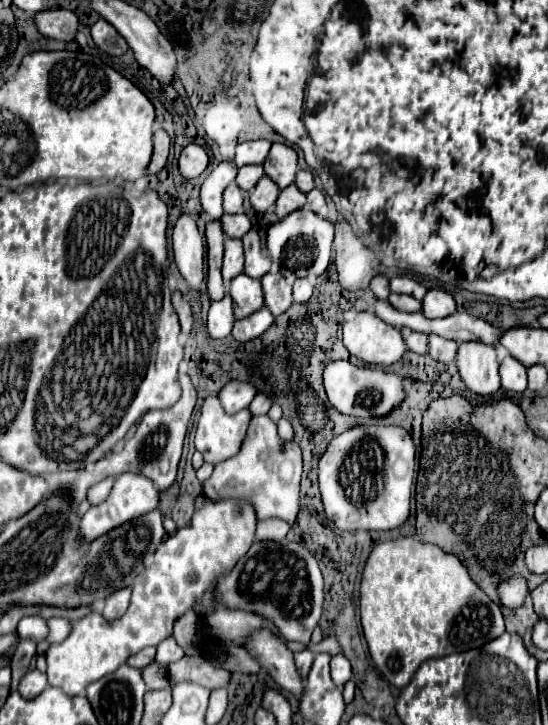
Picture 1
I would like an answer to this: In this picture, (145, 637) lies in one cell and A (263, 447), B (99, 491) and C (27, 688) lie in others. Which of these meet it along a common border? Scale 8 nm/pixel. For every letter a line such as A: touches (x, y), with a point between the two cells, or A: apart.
A: touches (238, 503)
B: apart
C: touches (47, 678)

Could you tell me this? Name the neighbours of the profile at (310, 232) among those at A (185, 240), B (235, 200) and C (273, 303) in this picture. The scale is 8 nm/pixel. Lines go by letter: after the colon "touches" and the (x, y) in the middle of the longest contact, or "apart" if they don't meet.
A: apart
B: apart
C: touches (282, 275)

